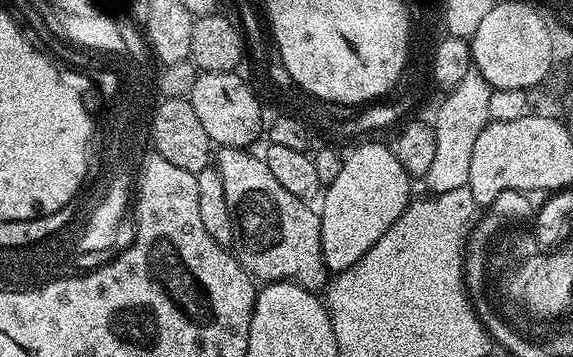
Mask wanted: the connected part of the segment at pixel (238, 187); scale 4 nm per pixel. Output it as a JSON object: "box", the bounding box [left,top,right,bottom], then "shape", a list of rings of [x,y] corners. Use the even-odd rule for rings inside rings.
{"box":[215,148,327,291],"shape":[[[222,148],[215,157],[215,168],[223,179],[223,191],[227,195],[227,207],[233,224],[232,252],[250,277],[261,283],[270,281],[294,281],[305,289],[321,291],[327,285],[327,270],[321,254],[321,214],[308,200],[291,195],[291,191],[275,180],[267,171],[264,160],[249,149]]]}

